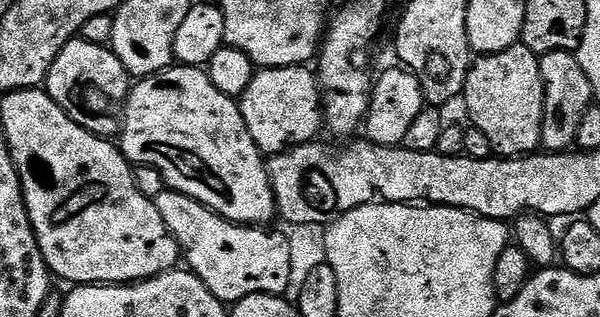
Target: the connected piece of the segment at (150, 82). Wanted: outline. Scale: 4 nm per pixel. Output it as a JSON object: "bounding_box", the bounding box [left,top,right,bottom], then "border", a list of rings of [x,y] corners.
{"bounding_box":[117,64,276,228],"border":[[[172,64],[159,74],[138,79],[121,106],[117,145],[132,167],[157,168],[170,189],[197,200],[230,222],[263,228],[276,221],[275,197],[264,155],[260,154],[253,136],[249,136],[249,128],[245,128],[238,101],[217,89],[206,69]]]}

